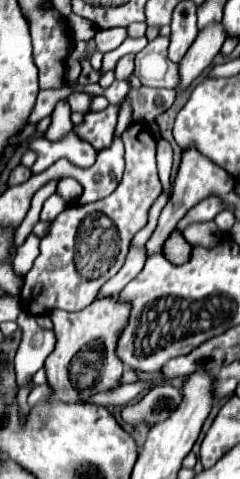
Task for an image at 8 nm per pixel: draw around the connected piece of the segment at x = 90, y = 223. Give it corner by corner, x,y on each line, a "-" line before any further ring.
134,122
128,126
128,130
122,134
124,146
126,146
126,172
122,176
122,182
118,188
104,200
86,204
86,206
68,206
58,218
52,222
48,234
40,242
40,256
36,258
32,270
24,276
24,286
20,292
20,302
22,308
30,316
42,316
52,310
68,310
76,312
88,306
98,298
100,288
122,268
126,254
128,254
128,244
134,238
134,234
146,226
148,222
148,210
152,202
160,196
162,184
158,178
156,170
156,140
150,134
150,128
142,122

